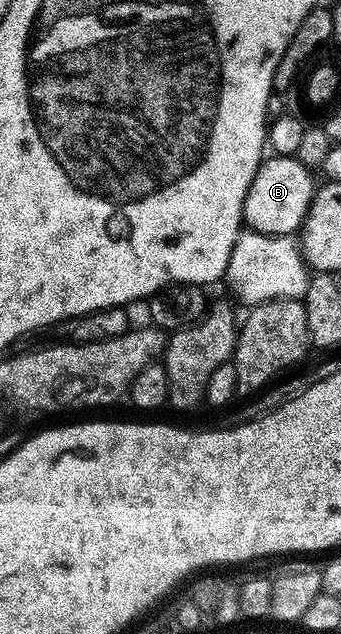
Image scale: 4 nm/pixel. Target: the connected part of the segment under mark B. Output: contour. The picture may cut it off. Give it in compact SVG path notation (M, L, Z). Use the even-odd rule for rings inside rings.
M269 156L262 161L245 197L243 222L250 231L286 236L300 231L305 214L309 211L309 201L315 193L315 181L309 175L308 168L297 160L293 156Z

